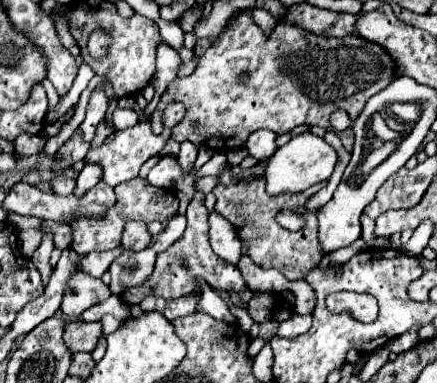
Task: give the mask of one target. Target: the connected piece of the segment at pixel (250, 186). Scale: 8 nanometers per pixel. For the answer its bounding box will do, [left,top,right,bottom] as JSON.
[213,171,327,281]

